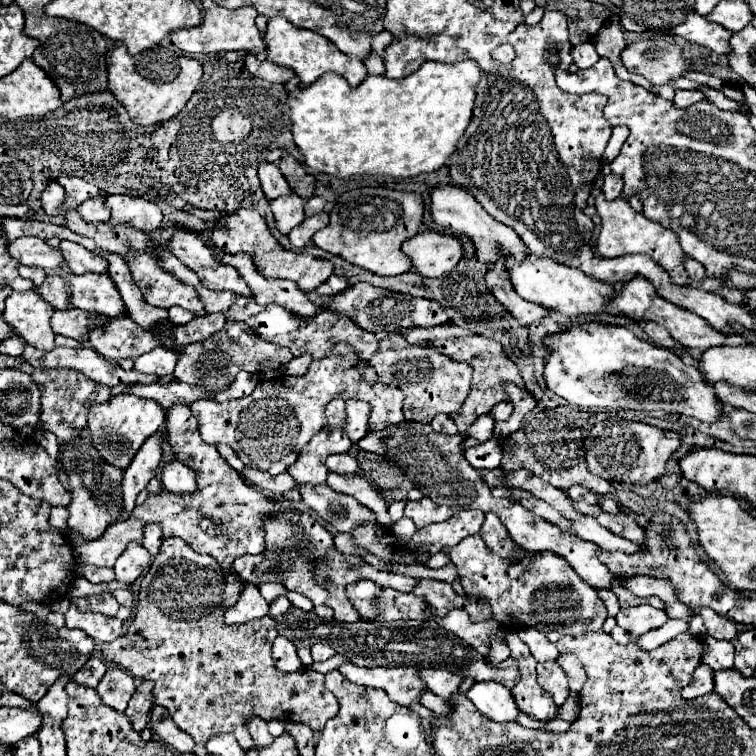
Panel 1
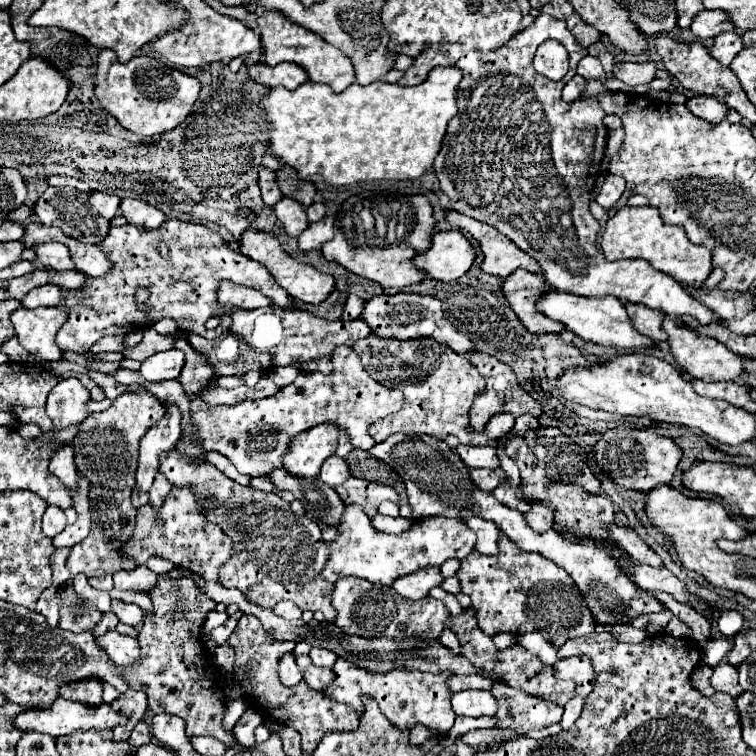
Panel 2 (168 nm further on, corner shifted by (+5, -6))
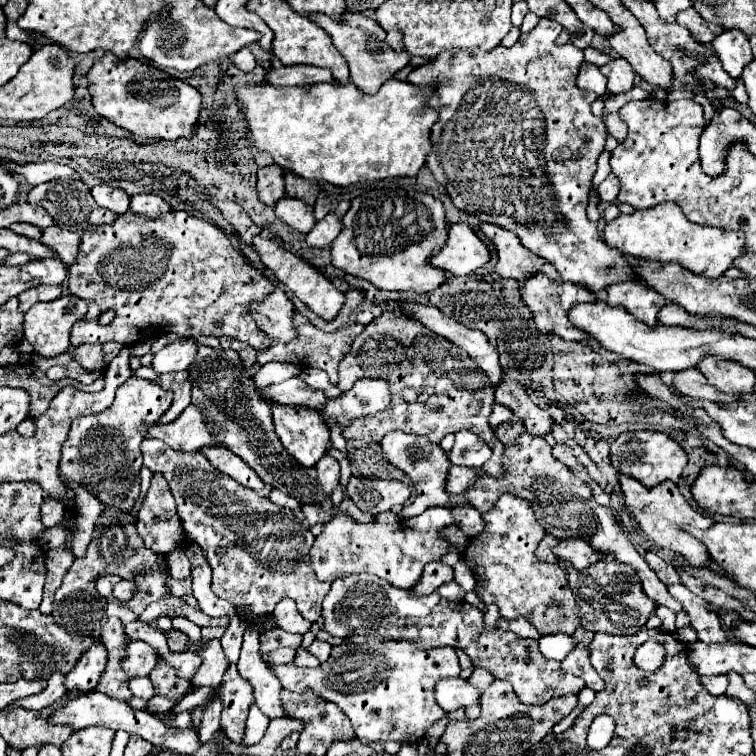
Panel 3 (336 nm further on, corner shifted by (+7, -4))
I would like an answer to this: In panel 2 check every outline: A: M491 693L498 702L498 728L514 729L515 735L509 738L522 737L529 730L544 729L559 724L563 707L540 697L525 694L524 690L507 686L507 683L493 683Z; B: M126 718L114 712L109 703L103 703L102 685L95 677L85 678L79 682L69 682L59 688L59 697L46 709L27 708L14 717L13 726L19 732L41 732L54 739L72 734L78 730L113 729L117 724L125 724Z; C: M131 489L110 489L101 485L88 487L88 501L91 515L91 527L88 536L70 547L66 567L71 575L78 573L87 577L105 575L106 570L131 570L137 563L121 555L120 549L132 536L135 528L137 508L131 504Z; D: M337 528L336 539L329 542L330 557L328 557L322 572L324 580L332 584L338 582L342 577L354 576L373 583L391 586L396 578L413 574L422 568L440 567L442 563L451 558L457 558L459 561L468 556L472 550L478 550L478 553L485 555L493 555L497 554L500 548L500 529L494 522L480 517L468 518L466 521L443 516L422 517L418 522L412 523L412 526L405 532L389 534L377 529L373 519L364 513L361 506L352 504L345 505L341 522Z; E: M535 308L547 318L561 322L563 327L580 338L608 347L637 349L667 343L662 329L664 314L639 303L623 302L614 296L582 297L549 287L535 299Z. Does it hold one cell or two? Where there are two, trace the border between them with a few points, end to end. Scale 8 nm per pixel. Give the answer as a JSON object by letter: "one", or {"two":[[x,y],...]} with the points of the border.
{"A":"one","B":{"two":[[59,697],[84,702],[89,706],[96,706],[102,703]]},"C":"one","D":{"two":[[465,521],[476,536],[475,549]]},"E":{"two":[[624,302],[623,305],[631,324],[641,334],[649,337],[654,345]]}}

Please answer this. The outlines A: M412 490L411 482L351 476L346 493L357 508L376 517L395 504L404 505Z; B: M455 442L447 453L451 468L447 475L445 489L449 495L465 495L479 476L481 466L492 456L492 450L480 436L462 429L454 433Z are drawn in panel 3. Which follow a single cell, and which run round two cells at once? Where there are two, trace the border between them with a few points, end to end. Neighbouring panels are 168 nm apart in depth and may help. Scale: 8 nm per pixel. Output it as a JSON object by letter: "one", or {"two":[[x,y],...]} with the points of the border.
{"A":"one","B":{"two":[[451,465],[466,465],[479,470]]}}

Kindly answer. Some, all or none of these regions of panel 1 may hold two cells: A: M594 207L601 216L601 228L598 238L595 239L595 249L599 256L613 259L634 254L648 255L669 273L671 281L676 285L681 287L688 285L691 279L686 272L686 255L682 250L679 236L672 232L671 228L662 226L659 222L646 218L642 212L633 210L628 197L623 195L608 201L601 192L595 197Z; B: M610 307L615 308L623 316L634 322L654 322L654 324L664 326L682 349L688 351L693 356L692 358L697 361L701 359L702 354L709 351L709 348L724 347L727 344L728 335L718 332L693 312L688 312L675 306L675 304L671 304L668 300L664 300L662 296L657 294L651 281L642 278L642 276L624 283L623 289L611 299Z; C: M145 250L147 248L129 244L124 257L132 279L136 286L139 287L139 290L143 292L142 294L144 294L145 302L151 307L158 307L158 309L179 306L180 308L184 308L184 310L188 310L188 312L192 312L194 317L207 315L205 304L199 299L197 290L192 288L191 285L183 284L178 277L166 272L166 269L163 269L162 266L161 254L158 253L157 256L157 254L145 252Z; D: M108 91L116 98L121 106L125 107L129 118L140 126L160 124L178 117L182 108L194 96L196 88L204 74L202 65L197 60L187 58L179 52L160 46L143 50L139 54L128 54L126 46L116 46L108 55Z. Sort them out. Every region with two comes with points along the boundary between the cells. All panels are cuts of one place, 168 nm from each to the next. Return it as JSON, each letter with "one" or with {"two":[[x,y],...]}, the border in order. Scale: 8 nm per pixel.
{"A":"one","B":"one","C":"one","D":"one"}

